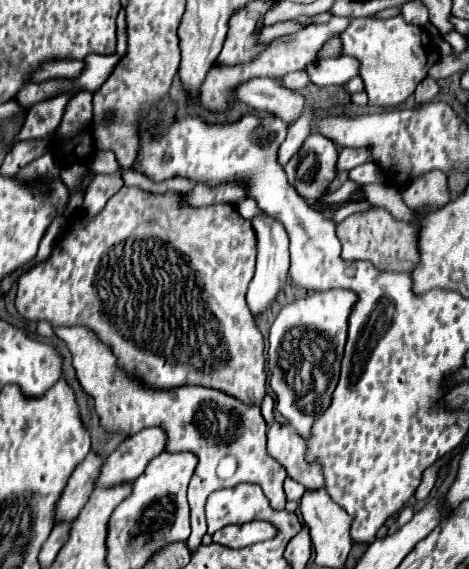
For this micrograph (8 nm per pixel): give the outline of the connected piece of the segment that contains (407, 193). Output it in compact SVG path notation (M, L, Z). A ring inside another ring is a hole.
M443 171L425 173L425 175L409 181L399 191L403 193L407 207L411 207L411 209L423 207L427 203L437 205L437 209L439 209L451 199L449 191L447 191L447 177L443 175Z

